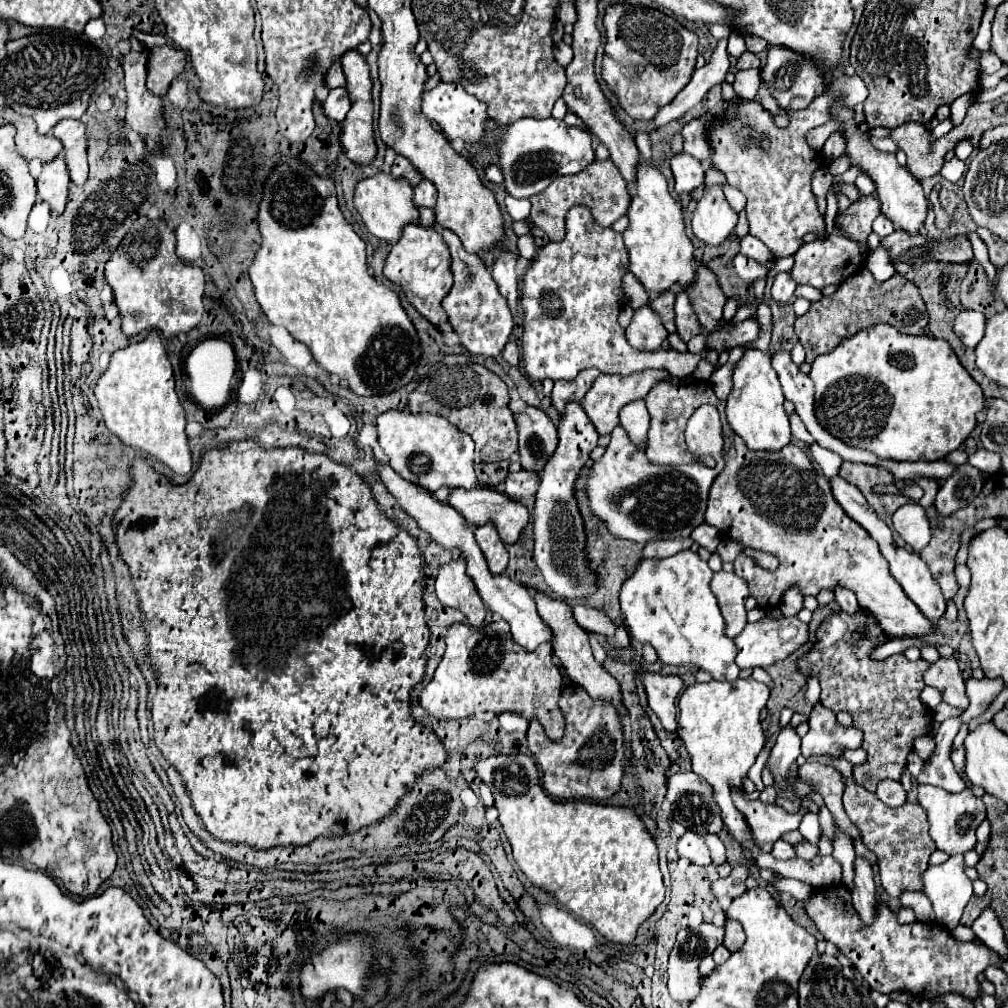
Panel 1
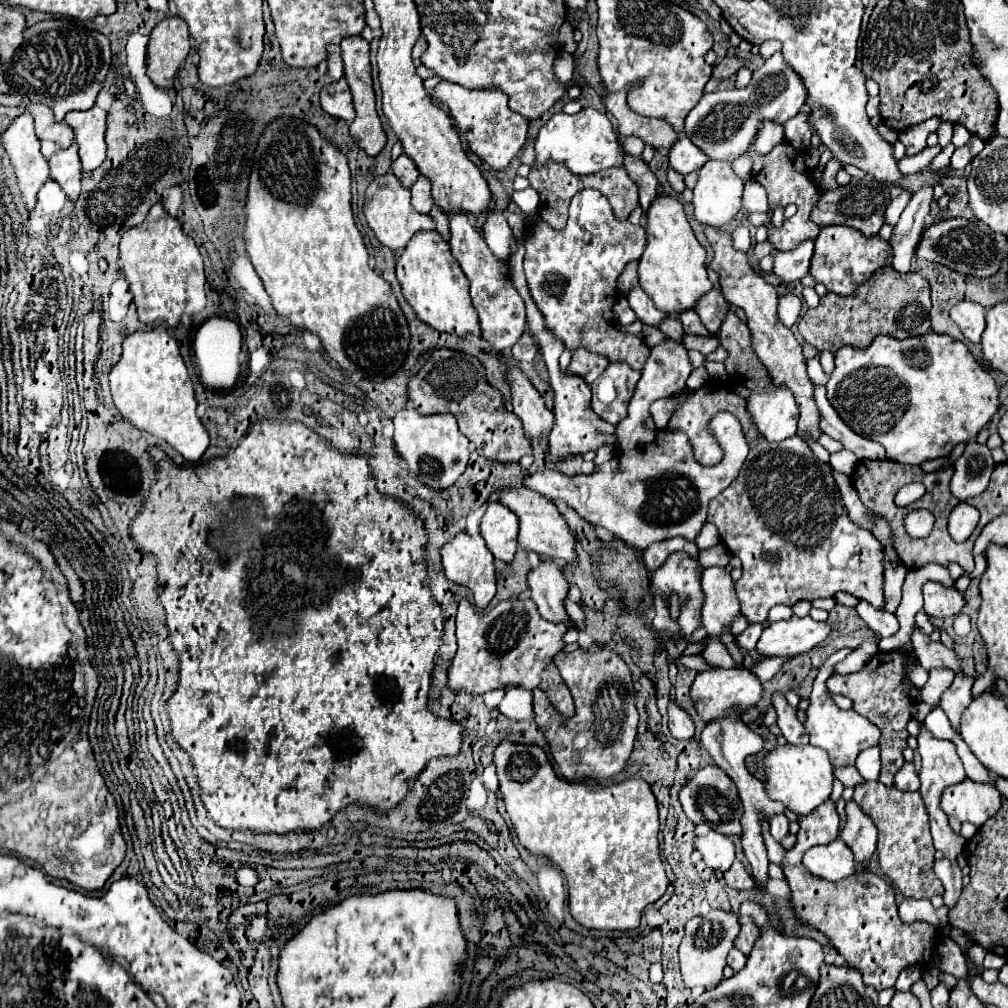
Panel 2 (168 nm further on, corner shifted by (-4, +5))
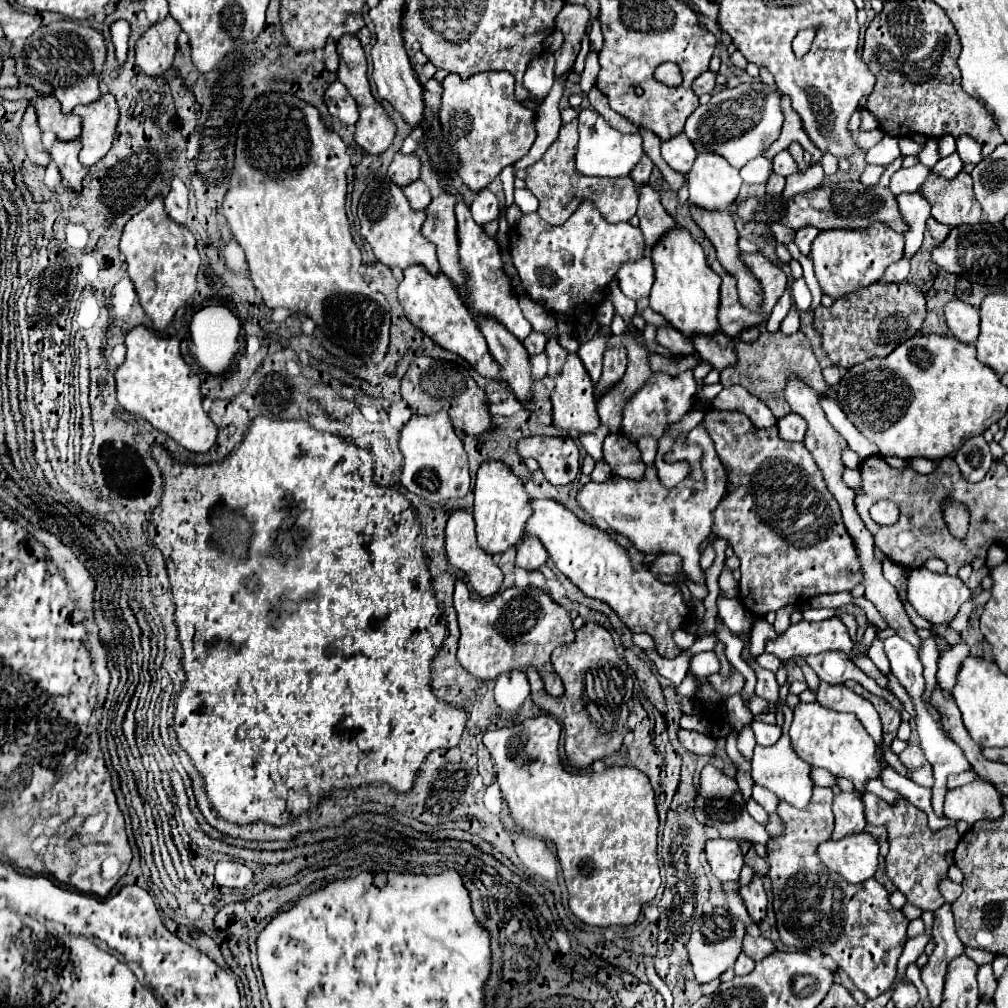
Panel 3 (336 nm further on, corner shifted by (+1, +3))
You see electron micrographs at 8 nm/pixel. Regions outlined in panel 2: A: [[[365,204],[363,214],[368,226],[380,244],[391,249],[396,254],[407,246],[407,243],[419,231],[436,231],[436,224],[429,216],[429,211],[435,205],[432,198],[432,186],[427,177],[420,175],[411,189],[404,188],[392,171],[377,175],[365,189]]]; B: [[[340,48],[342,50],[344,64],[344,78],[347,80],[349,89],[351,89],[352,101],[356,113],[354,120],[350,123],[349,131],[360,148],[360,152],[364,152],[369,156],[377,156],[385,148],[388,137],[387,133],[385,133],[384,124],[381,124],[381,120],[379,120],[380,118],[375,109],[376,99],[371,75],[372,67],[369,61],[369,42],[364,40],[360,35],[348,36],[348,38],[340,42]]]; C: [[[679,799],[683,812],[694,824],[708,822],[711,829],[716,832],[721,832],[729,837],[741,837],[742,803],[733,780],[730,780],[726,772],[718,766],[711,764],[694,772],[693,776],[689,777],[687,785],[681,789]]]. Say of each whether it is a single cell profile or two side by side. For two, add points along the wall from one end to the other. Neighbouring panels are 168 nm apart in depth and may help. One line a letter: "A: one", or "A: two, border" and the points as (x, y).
A: two, border (410, 189), (411, 204), (418, 211), (428, 213)
B: one
C: one

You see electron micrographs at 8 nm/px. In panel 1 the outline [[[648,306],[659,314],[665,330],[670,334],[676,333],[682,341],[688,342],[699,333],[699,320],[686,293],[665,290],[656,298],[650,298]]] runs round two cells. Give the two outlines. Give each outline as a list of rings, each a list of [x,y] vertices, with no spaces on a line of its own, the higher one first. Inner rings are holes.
[[[665,290],[665,292],[657,295],[656,298],[650,298],[648,306],[655,313],[659,314],[659,318],[665,326],[665,330],[670,334],[676,333],[674,306],[676,300],[676,291]]]
[[[679,290],[676,291],[674,313],[676,334],[682,341],[690,341],[694,335],[699,333],[700,324],[697,314],[695,314],[689,302],[689,298],[686,297],[686,293],[680,292]]]

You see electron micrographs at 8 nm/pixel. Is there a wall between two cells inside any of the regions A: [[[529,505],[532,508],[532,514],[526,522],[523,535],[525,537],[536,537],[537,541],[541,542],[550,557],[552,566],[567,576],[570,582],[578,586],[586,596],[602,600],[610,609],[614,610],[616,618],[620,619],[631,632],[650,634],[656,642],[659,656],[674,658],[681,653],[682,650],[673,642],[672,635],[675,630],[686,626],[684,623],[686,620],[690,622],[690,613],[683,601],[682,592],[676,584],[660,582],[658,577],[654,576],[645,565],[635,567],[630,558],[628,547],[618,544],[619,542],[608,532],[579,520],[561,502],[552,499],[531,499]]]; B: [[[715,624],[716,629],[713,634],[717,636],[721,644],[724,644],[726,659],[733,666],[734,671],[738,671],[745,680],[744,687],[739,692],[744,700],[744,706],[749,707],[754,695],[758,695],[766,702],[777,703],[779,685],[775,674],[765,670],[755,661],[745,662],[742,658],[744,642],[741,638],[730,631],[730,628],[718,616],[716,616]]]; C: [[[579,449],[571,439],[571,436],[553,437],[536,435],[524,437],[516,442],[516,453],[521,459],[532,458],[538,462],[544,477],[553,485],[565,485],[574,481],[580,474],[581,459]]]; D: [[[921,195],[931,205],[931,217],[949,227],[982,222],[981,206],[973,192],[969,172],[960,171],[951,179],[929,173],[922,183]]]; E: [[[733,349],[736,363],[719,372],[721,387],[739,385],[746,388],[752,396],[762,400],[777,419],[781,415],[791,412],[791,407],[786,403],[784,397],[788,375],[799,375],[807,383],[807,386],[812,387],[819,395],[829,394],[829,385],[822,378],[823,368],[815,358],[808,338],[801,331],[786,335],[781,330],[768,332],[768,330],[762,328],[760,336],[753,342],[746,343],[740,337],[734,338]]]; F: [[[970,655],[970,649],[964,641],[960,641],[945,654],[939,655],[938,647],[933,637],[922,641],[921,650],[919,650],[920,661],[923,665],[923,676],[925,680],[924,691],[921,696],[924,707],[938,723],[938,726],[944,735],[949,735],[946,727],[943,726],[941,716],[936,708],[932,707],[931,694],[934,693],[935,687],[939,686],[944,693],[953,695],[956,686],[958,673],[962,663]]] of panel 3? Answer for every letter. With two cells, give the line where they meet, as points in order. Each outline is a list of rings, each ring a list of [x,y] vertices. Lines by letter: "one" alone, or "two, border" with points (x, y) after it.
A: one
B: two, border (748, 662), (756, 676), (755, 694)
C: one
D: one
E: one
F: two, border (939, 655), (936, 666), (936, 682), (938, 685)

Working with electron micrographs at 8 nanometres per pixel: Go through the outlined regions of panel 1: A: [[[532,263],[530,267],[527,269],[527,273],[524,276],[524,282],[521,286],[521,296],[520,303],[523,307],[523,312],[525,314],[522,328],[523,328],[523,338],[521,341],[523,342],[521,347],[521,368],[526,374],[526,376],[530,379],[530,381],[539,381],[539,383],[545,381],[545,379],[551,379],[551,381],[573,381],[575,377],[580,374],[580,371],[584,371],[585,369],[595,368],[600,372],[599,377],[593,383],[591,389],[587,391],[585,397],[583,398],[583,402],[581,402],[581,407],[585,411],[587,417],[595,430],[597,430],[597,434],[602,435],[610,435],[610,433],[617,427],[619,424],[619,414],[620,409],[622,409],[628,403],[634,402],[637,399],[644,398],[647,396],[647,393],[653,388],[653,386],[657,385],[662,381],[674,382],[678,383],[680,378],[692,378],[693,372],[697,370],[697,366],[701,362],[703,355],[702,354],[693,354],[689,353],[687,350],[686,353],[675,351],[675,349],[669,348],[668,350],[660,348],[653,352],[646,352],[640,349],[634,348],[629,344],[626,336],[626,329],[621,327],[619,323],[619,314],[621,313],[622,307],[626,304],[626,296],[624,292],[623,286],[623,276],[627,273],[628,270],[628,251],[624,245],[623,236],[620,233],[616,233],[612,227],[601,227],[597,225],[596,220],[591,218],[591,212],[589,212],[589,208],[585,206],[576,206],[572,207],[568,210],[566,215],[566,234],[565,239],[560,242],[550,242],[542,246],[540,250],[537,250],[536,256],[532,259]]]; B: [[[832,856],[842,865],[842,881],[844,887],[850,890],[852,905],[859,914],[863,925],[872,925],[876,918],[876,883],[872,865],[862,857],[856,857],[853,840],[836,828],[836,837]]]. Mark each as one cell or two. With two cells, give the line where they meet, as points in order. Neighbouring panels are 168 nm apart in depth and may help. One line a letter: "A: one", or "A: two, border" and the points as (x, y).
A: two, border (600, 374), (625, 376), (648, 368), (664, 368), (678, 379)
B: two, border (856, 857), (853, 864), (854, 884), (852, 890)

